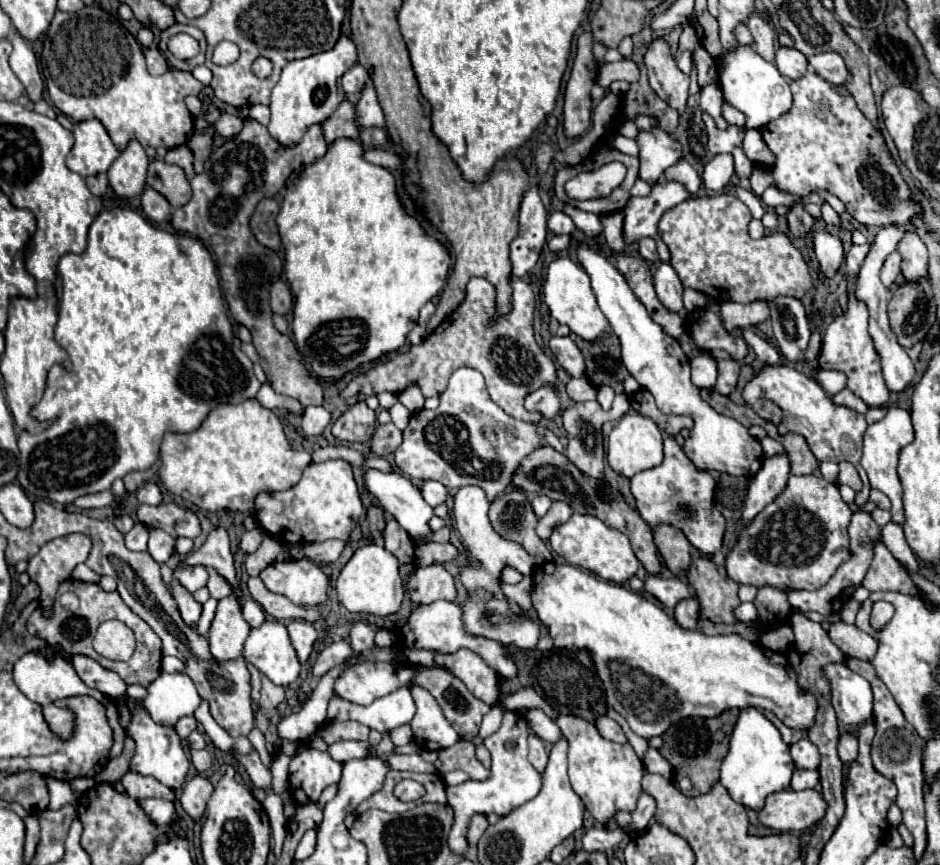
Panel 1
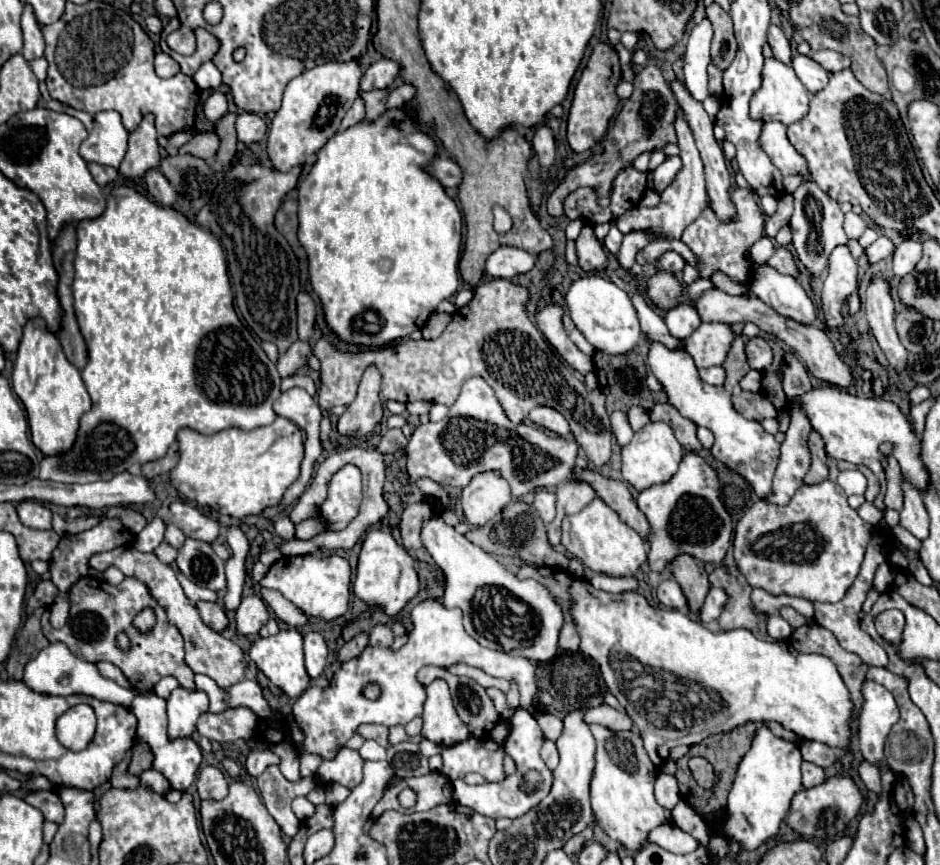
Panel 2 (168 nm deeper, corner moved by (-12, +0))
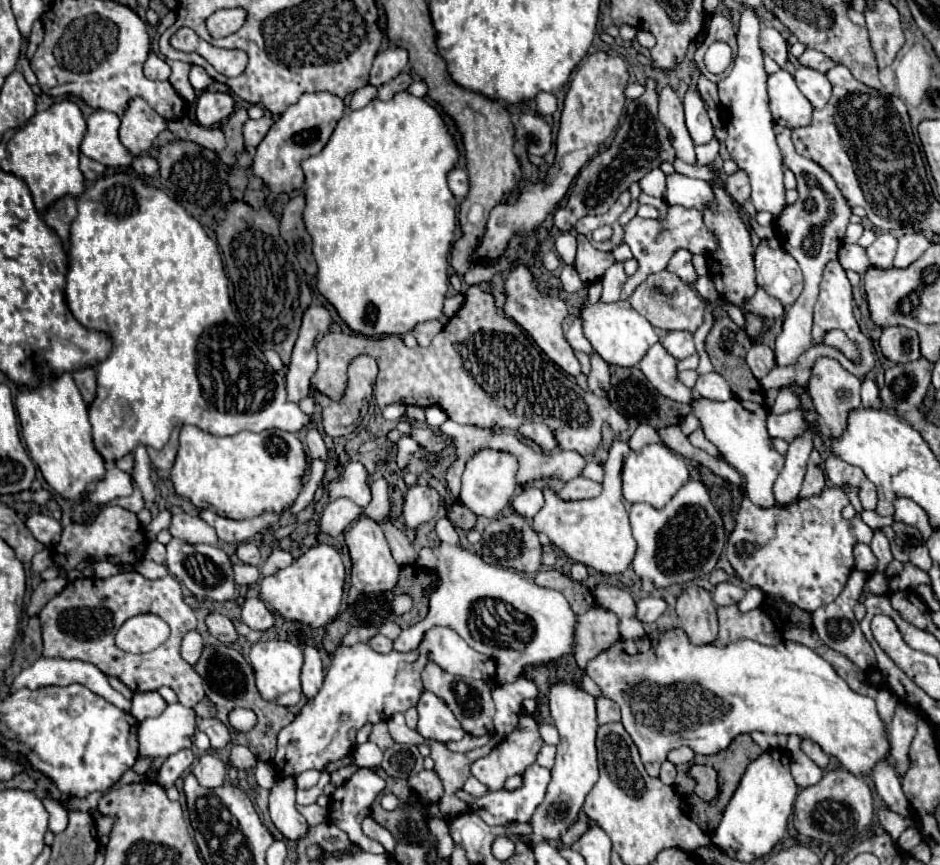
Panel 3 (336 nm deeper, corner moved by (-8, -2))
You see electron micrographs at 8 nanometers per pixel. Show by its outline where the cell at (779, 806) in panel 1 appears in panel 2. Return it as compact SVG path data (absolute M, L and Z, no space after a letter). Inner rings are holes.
M836 775L826 779L822 785L802 789L794 795L786 823L804 837L836 837L842 835L850 821L860 813L864 797L850 775Z

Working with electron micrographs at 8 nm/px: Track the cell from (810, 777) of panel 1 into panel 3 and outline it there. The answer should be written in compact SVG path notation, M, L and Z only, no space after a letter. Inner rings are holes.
M789 735L786 745L786 749L792 755L792 775L794 775L794 781L800 789L804 787L810 787L814 783L818 783L824 775L824 771L804 755L804 751L800 749L800 737L798 735Z

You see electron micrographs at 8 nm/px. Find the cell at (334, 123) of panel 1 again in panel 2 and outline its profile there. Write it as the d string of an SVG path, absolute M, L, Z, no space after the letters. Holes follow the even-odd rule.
M376 89L376 91L362 93L362 97L366 101L366 119L368 121L378 119L386 111L386 97L390 95L390 91L392 89Z

